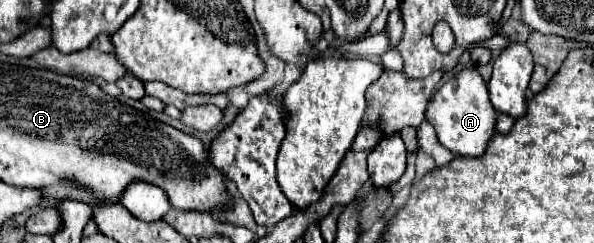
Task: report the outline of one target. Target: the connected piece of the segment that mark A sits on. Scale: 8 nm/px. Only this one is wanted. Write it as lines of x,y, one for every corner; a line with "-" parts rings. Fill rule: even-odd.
461,69
461,73
449,79
427,105
425,119
435,127
437,139
443,147
459,157
477,157
483,155
489,139
495,135
497,111
491,107
487,85
475,69

